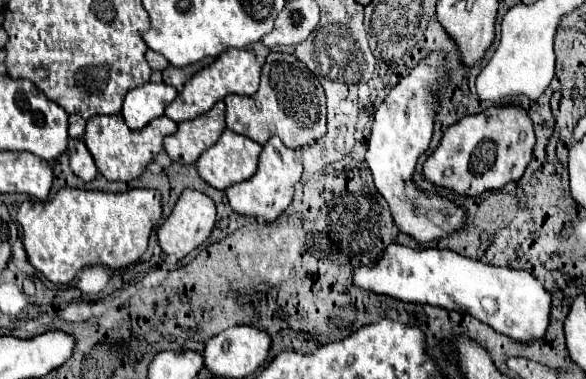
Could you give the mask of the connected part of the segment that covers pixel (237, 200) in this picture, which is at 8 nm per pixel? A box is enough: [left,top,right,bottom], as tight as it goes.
[225,137,303,223]

